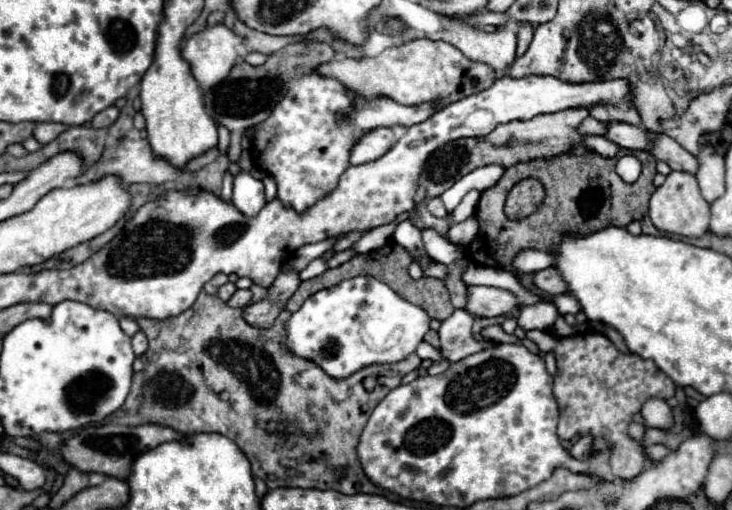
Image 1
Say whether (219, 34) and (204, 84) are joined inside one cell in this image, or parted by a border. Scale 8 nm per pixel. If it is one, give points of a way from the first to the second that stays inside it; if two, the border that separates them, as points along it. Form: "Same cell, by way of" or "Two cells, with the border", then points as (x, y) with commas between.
Same cell, by way of (219, 58)

